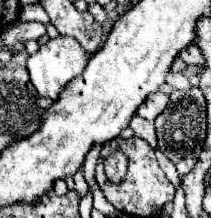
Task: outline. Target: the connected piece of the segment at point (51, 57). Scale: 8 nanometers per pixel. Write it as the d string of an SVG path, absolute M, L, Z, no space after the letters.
M70 36L48 40L36 54L28 58L30 82L44 98L56 100L66 84L80 76L90 60L90 54Z

